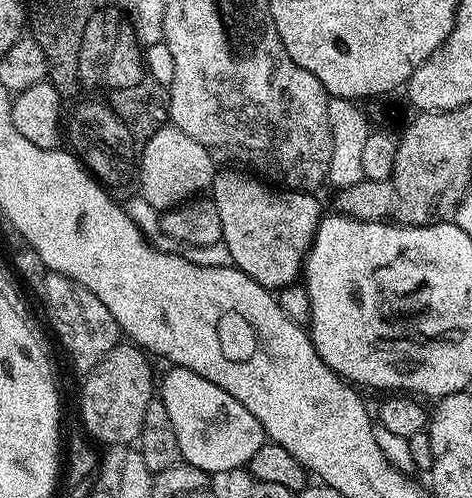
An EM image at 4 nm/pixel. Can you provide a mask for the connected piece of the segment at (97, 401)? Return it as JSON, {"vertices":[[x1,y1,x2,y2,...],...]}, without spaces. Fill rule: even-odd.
{"vertices":[[120,343,92,372,85,374,82,421,86,424,85,432,95,442,123,447,137,442,144,423,144,410,156,397,156,373,154,377,149,360,151,358,137,345]]}

